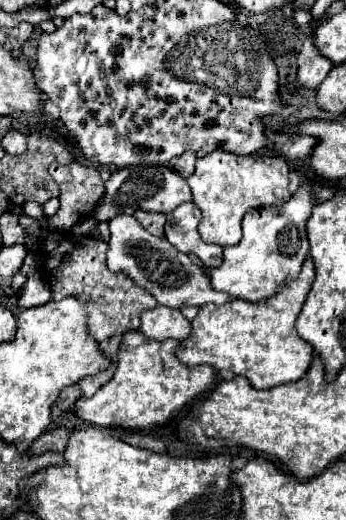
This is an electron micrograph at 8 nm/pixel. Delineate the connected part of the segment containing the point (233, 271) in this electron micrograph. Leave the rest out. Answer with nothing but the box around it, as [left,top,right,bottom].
[204,186,312,302]

